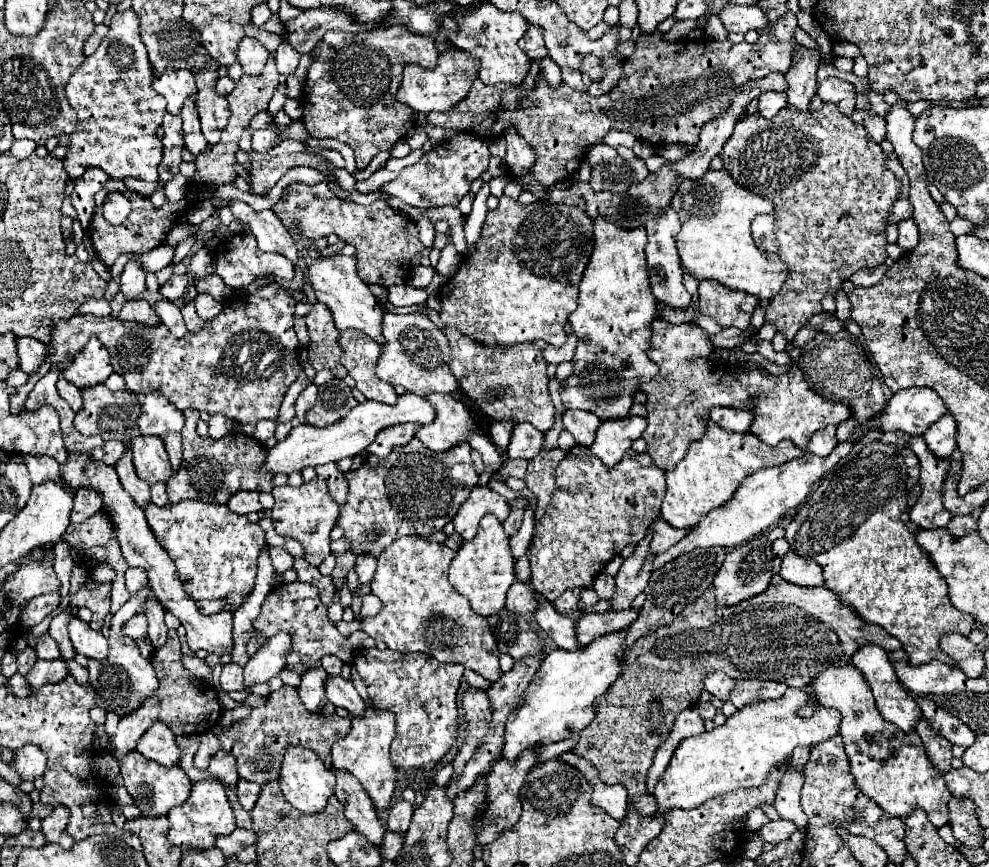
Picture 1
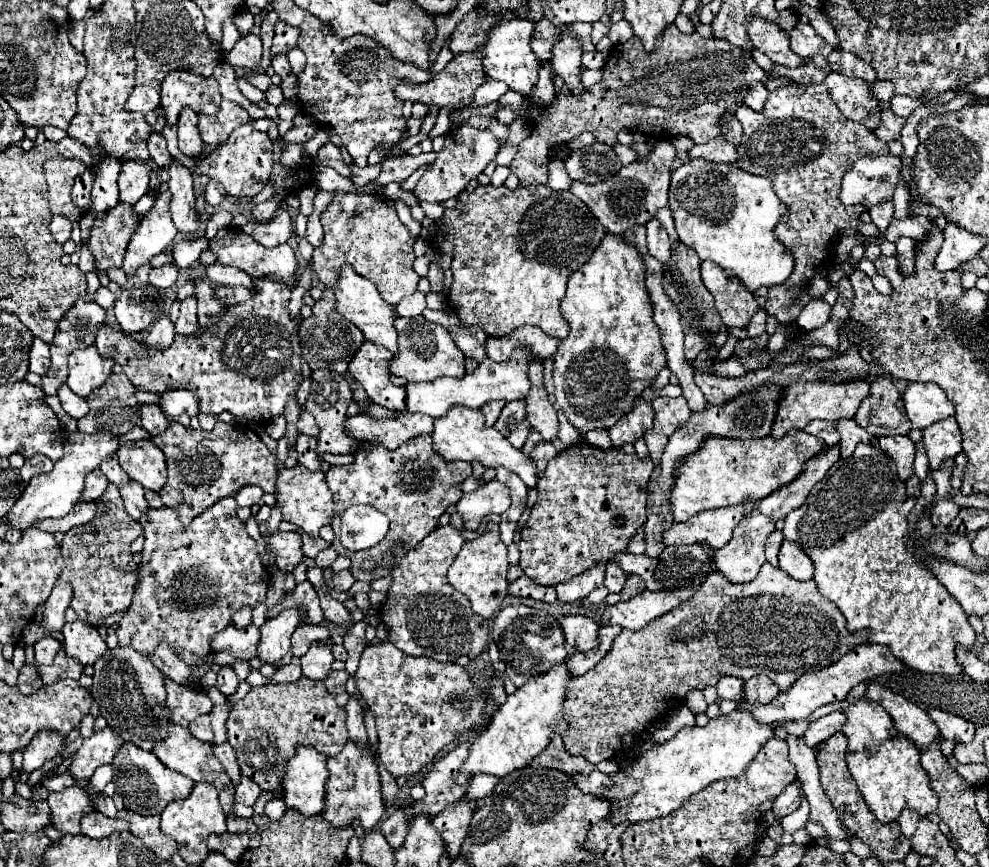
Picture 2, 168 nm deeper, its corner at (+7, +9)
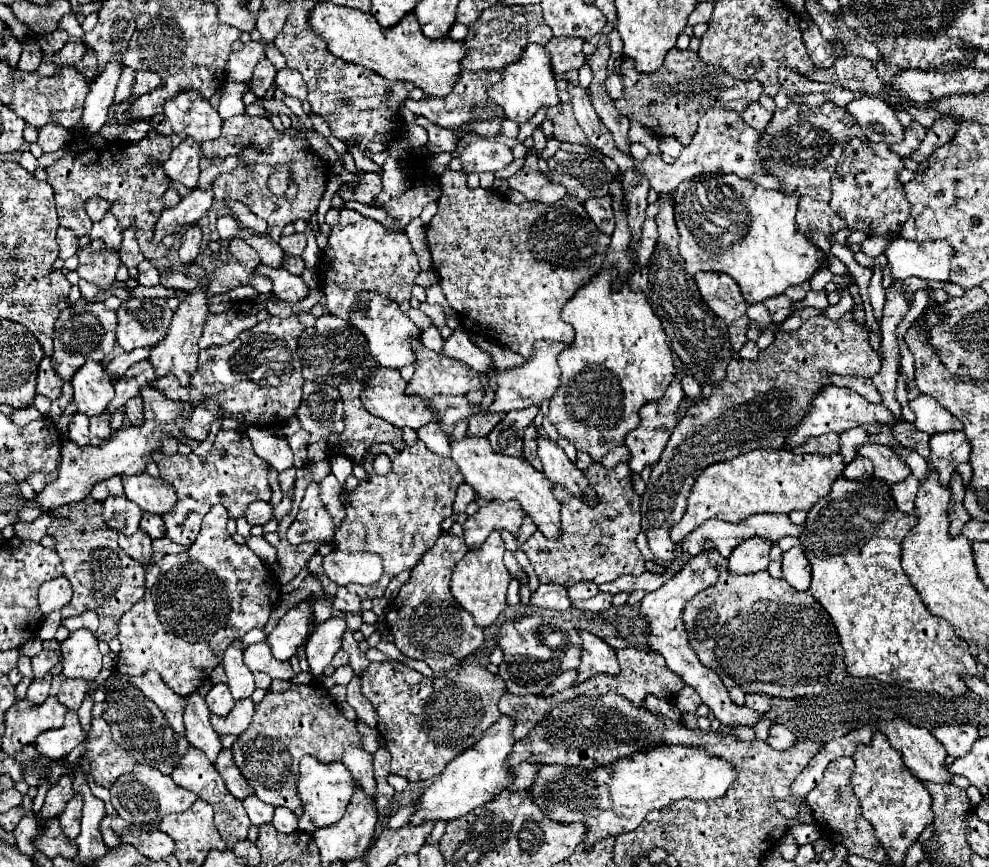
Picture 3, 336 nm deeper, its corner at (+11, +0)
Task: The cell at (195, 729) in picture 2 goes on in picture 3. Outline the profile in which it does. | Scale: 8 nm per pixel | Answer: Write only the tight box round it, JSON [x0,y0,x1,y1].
[185,692,223,762]

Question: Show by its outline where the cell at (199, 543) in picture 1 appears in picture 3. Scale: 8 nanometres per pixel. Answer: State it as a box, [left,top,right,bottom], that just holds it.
[117,508,281,696]

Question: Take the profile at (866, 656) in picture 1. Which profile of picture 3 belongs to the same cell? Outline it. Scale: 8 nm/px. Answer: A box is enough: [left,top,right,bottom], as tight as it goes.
[879,718,951,784]

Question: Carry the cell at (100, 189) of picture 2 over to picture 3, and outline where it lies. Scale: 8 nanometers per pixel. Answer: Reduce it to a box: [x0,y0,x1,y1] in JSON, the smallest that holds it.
[89,210,123,250]

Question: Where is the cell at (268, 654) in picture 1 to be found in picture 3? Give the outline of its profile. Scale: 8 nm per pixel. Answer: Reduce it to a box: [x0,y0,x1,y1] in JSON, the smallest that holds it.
[267,602,311,660]

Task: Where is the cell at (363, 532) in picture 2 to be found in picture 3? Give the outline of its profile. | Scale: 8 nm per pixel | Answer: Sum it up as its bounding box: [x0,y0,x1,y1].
[287,482,335,544]

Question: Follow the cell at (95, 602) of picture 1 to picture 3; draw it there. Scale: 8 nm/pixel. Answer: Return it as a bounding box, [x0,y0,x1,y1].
[49,496,145,640]

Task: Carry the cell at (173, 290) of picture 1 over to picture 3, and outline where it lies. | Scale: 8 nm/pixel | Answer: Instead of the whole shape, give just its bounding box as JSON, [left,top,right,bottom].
[137,260,161,286]

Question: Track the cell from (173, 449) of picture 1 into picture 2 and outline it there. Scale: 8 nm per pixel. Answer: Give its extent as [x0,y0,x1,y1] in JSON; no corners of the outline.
[139,403,169,435]

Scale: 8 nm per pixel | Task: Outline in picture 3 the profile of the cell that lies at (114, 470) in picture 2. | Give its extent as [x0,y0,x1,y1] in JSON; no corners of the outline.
[103,496,141,536]

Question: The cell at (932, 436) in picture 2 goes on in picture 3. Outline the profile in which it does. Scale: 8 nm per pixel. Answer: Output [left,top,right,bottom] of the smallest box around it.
[929,432,971,486]

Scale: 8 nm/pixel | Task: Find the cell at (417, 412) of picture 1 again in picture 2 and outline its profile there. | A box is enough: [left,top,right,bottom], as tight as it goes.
[407,347,537,417]

